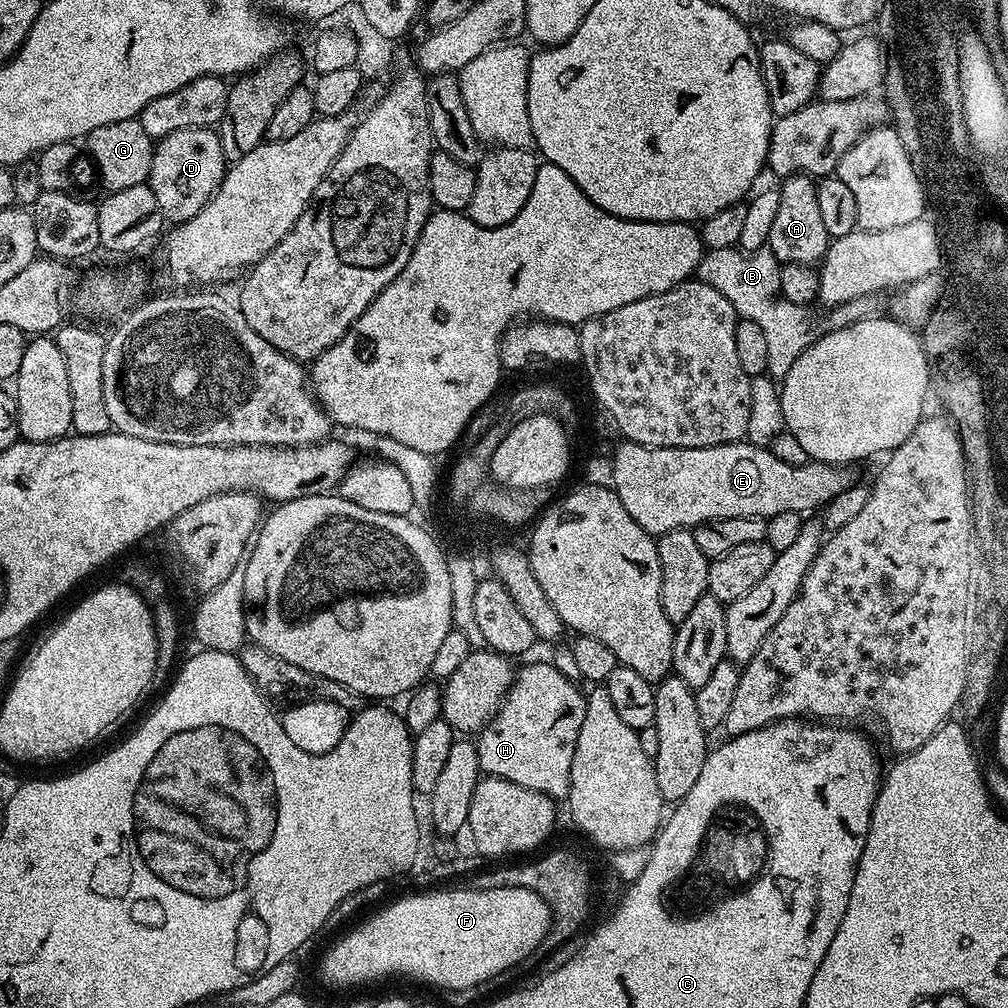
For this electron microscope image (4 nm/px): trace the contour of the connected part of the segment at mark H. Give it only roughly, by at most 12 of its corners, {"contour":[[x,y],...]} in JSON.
{"contour":[[513,675],[474,740],[484,776],[567,797],[585,693]]}

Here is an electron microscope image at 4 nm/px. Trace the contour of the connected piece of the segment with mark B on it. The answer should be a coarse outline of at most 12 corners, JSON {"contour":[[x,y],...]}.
{"contour":[[713,248],[695,271],[762,326],[767,375],[824,332],[865,319],[863,296],[823,313],[780,295],[773,252]]}

